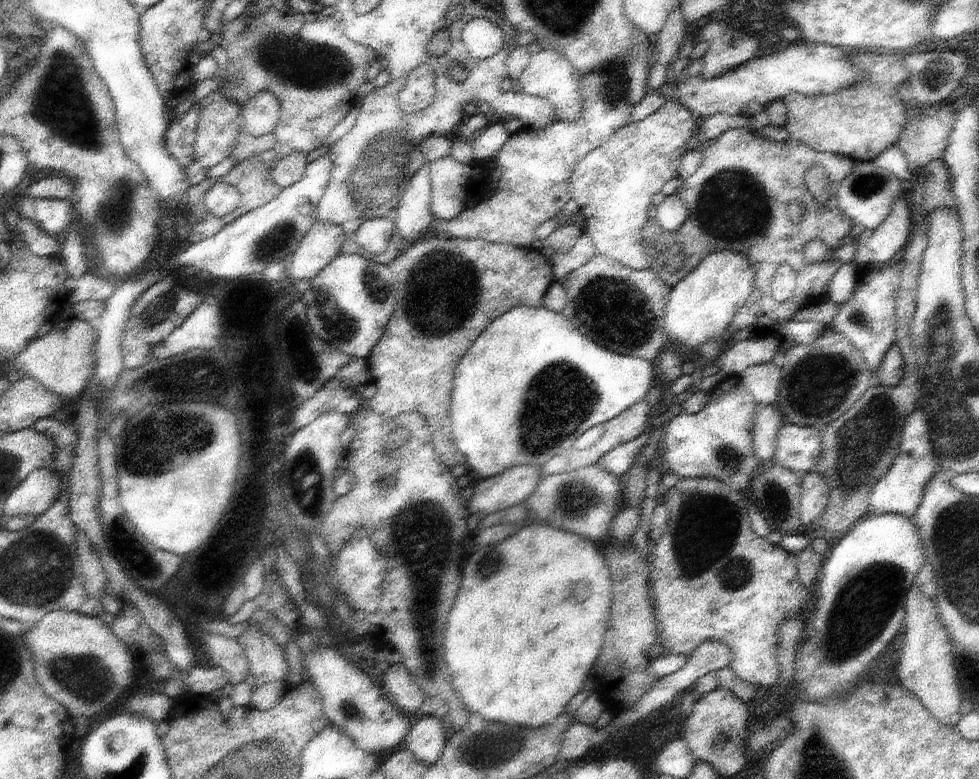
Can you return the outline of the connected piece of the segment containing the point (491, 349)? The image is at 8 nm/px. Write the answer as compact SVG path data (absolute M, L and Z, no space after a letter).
M517 306L505 314L501 314L499 318L495 318L473 342L473 346L469 348L469 352L465 352L465 356L459 360L457 368L455 368L455 380L453 380L453 394L451 394L451 438L455 442L455 446L459 448L459 452L465 456L467 460L467 470L471 476L479 478L479 480L487 480L493 476L499 476L505 470L511 470L515 466L543 466L547 464L553 456L571 450L575 446L575 440L587 432L589 428L597 426L597 424L607 424L609 420L613 420L615 416L619 416L623 410L631 408L633 404L645 400L647 390L653 386L653 378L657 378L657 370L655 364L651 364L649 360L641 360L641 358L633 358L633 356L619 356L615 352L609 352L601 346L597 346L595 342L591 342L589 338L583 338L565 318L563 314L557 314L545 306Z

